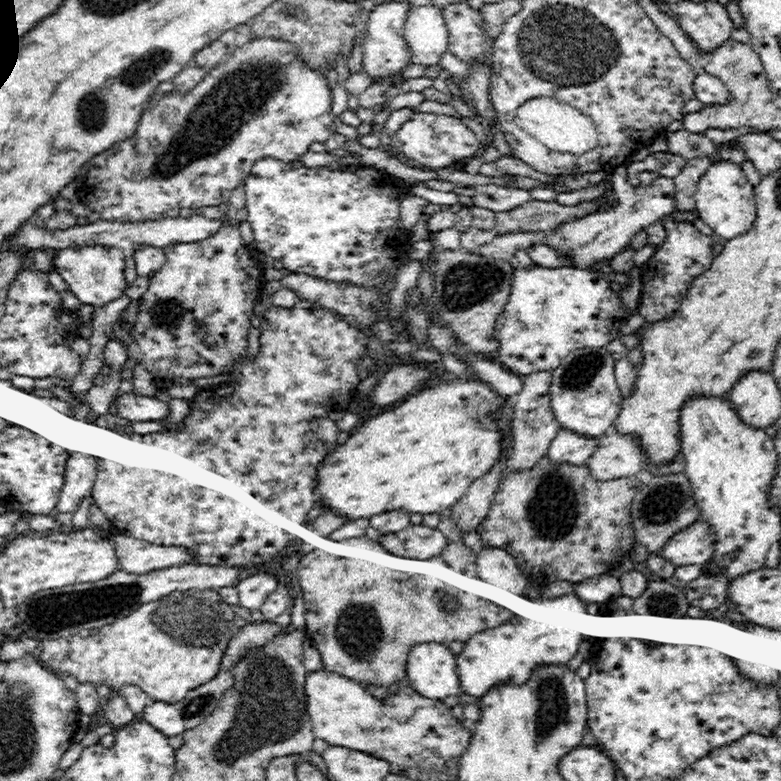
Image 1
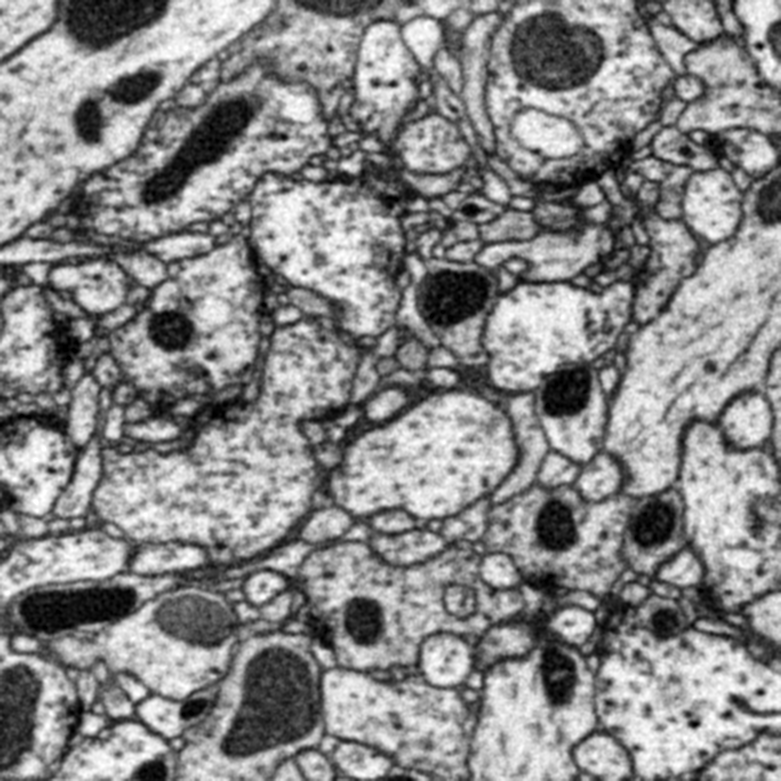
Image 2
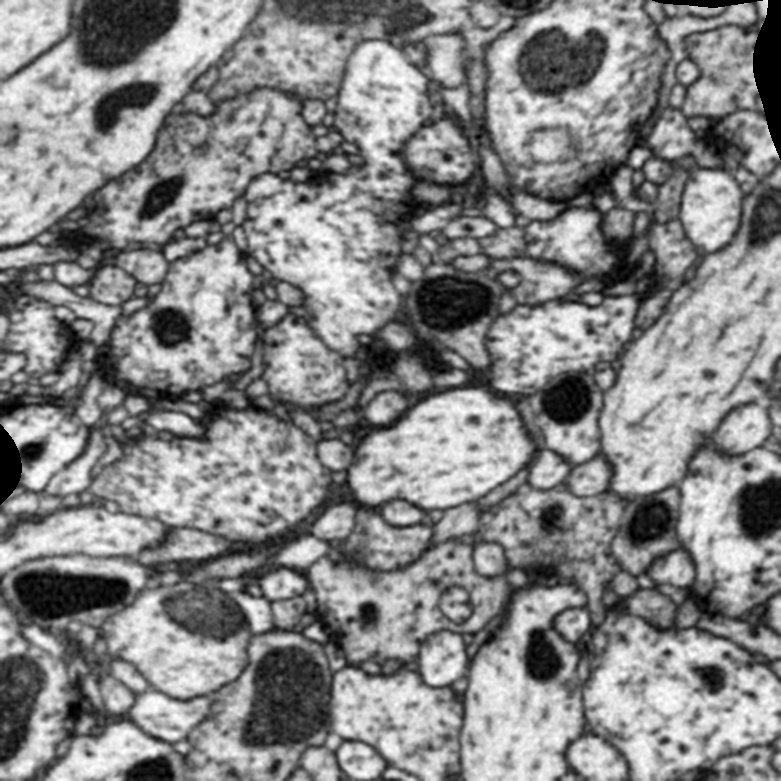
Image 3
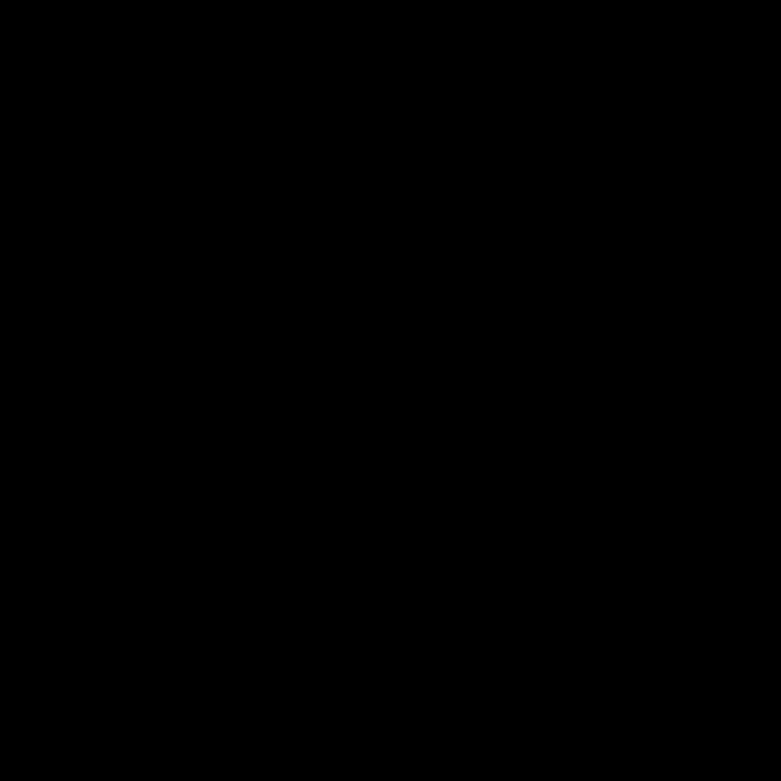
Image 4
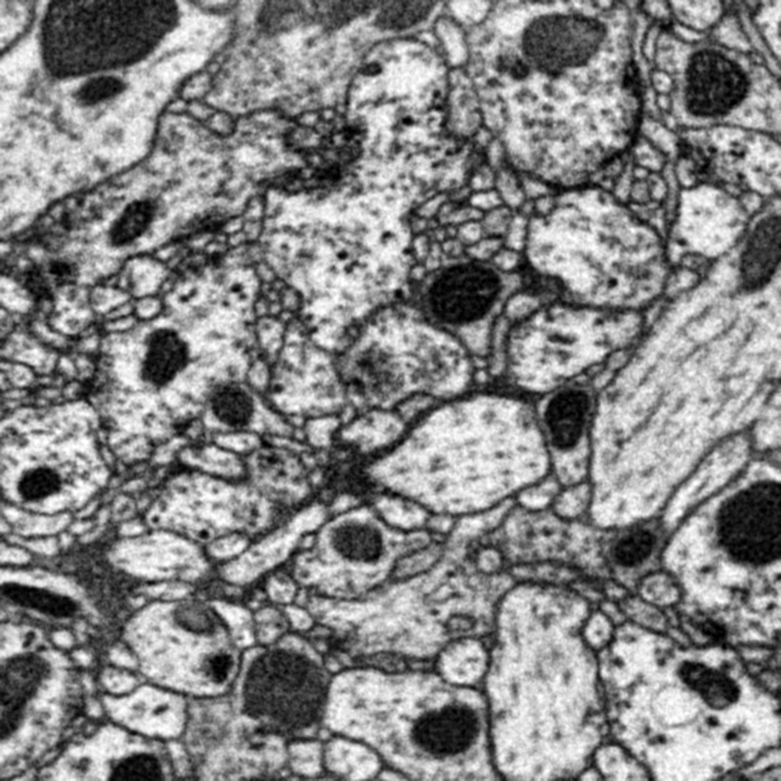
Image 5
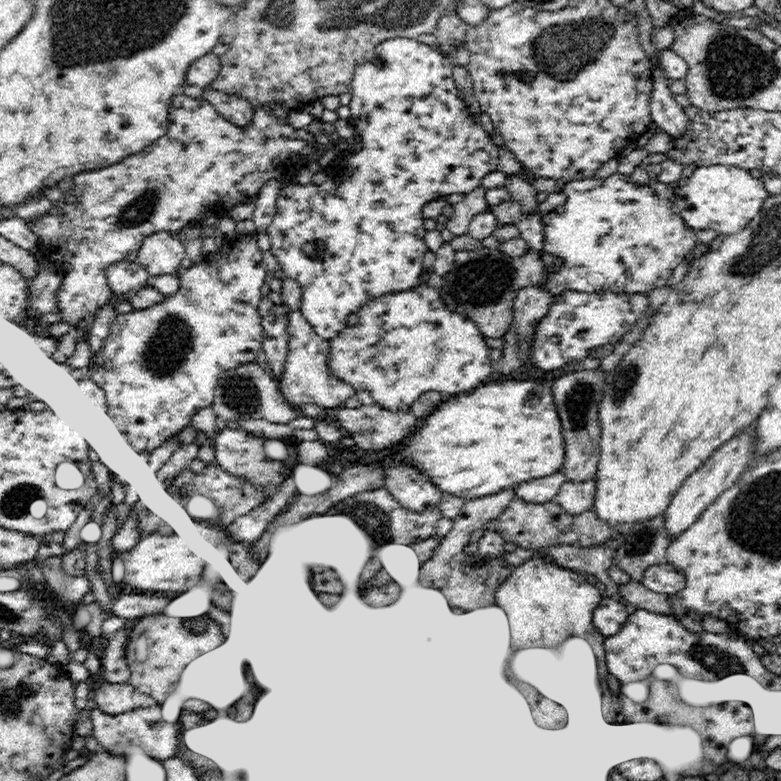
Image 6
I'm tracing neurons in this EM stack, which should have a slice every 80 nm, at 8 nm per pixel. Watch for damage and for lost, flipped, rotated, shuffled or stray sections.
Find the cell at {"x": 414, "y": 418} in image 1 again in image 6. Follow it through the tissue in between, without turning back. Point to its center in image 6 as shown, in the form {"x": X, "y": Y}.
{"x": 485, "y": 442}

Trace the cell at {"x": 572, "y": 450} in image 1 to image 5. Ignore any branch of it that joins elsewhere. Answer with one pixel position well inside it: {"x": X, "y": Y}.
{"x": 540, "y": 497}

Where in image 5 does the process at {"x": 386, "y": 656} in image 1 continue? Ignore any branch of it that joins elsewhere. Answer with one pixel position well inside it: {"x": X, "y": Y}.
{"x": 408, "y": 617}

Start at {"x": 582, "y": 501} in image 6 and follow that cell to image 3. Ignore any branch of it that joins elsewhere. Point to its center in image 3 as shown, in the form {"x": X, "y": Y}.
{"x": 591, "y": 478}

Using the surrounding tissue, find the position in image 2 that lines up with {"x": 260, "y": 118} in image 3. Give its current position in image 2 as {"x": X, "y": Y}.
{"x": 267, "y": 118}

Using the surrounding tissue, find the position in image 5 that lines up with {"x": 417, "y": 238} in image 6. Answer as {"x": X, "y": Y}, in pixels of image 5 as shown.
{"x": 409, "y": 243}

